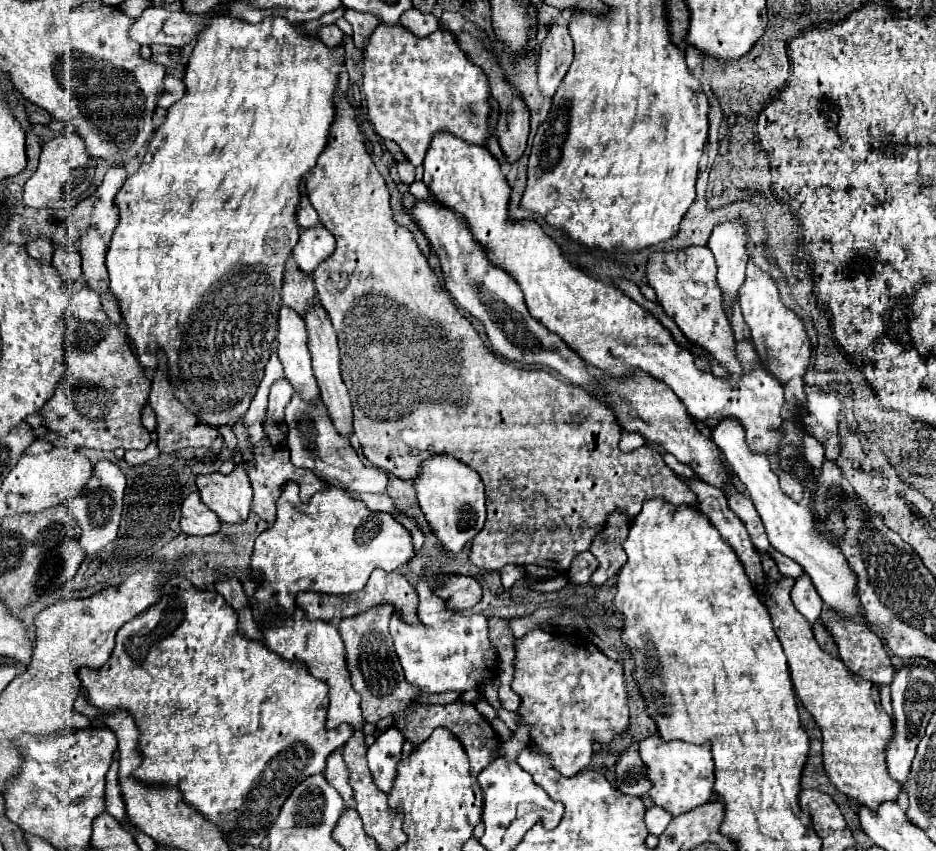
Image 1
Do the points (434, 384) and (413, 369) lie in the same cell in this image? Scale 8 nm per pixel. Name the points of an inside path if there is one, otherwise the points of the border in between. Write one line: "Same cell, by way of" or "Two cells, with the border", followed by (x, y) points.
Same cell, by way of (427, 371)

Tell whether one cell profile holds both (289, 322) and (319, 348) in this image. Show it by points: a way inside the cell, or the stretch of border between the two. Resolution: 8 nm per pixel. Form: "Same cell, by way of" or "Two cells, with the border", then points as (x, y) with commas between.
Two cells, with the border (303, 315), (303, 321), (306, 323), (306, 330), (309, 336), (308, 348), (311, 354), (311, 367), (320, 389), (319, 400)

